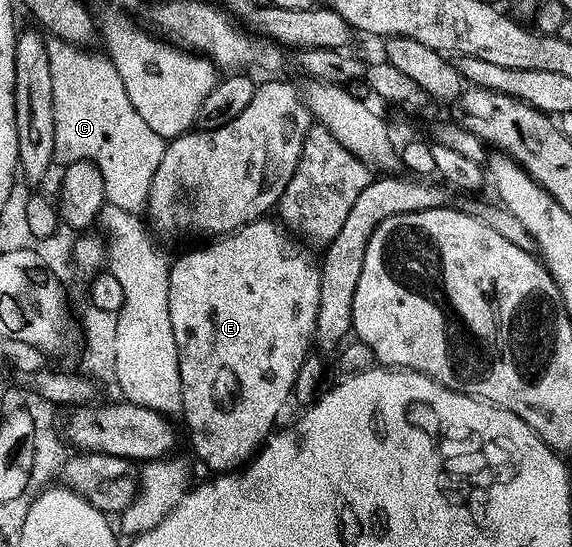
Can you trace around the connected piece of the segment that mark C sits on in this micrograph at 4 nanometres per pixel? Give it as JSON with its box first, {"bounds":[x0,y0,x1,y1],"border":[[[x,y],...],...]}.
{"bounds":[45,37,166,216],"border":[[[50,37],[45,43],[51,64],[51,88],[55,92],[55,152],[58,163],[68,164],[89,159],[102,172],[105,184],[105,201],[115,208],[123,208],[138,216],[146,213],[149,204],[151,182],[159,160],[163,160],[166,139],[160,138],[135,112],[135,104],[123,88],[123,80],[104,53],[92,54],[92,49],[73,46],[61,38]]]}

